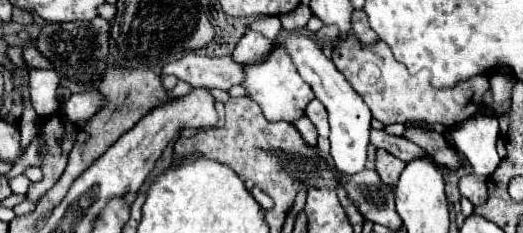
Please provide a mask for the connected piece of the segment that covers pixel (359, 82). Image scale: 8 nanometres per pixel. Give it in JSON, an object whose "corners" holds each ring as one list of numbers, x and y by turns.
{"corners":[[353,34,339,40,339,44,333,48,333,64,349,80,349,84,353,78,353,90,365,100,373,118,383,124,425,120,439,122,443,126,455,126,459,122,465,122,467,118,473,118,483,108,483,98,489,92,489,80,485,76,473,76,469,82,457,84,455,88,437,90,429,82,429,72,419,72,417,76,411,76,405,66,401,66,393,58,385,42,369,46,369,50,365,50,365,46,357,46,357,42,353,42]]}

